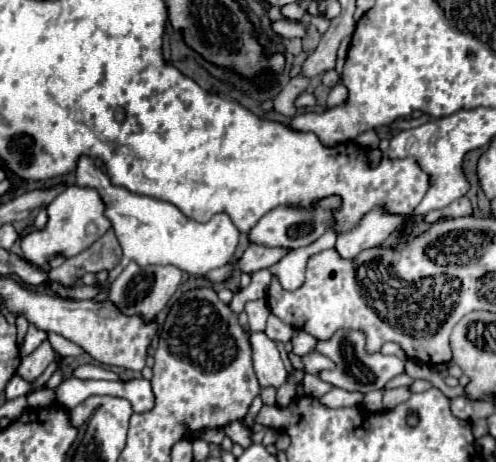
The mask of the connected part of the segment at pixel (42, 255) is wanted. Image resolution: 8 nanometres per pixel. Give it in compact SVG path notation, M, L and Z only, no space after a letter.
M79 185L67 187L61 195L47 205L47 223L43 229L33 229L31 233L21 237L23 259L37 265L47 267L49 259L63 255L73 257L85 249L89 249L101 235L109 231L109 219L105 217L105 201L97 197L97 189L81 189Z

